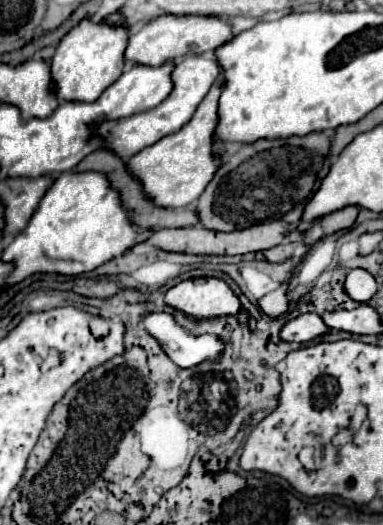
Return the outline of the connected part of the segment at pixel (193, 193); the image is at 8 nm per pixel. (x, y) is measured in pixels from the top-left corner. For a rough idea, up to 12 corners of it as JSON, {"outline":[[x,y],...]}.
{"outline":[[220,76],[194,118],[128,160],[158,206],[198,200],[212,152]]}

